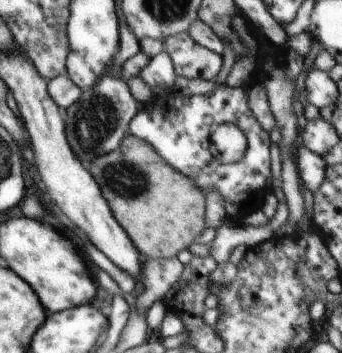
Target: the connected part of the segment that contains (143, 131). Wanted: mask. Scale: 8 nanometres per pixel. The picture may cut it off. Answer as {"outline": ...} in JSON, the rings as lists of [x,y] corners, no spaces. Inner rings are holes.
{"outline":[[[227,84],[217,86],[209,95],[188,96],[169,89],[163,97],[159,97],[152,103],[140,105],[138,113],[130,120],[129,130],[131,135],[146,140],[161,155],[161,158],[169,163],[175,171],[188,176],[205,194],[215,187],[227,200],[226,212],[229,222],[241,223],[244,216],[249,212],[255,212],[264,206],[265,195],[269,193],[267,177],[271,170],[271,157],[269,157],[270,139],[255,119],[247,103],[248,93],[242,88],[231,88]],[[221,123],[235,123],[244,133],[248,140],[248,147],[244,157],[239,162],[225,165],[221,164],[209,152],[209,137],[214,126]]]}

